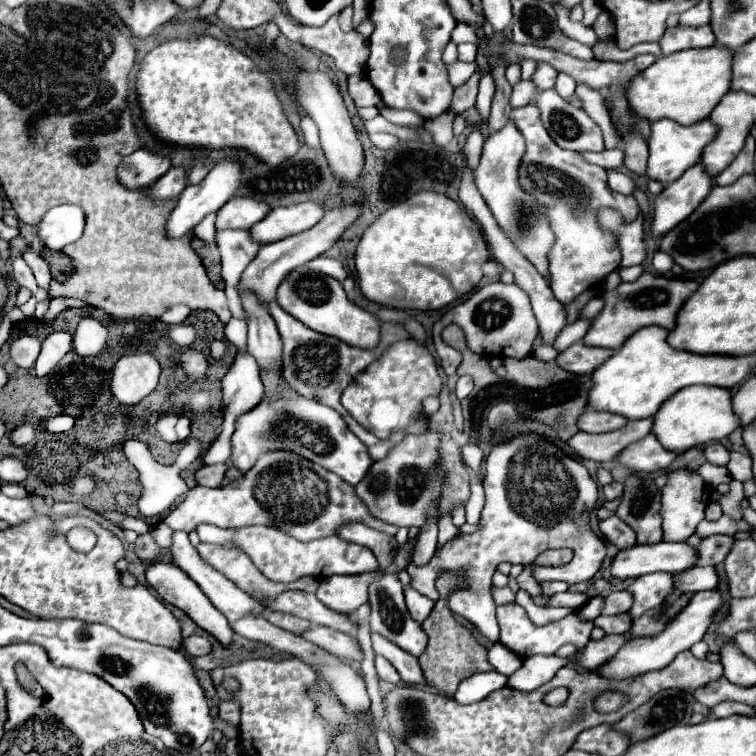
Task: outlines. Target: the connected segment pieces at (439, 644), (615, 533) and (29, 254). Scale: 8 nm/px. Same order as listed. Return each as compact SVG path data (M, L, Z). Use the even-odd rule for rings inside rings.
M442 573L438 577L438 581L436 581L436 589L438 589L438 593L442 597L436 601L436 607L432 609L430 617L422 623L422 629L428 635L428 647L418 657L418 661L420 661L426 683L430 687L434 687L438 693L452 697L462 679L466 679L466 677L470 677L474 673L480 673L480 671L492 671L492 665L486 659L486 647L482 647L474 639L474 635L466 627L462 627L458 621L450 621L450 611L448 611L446 603L448 603L450 593L454 589L460 589L460 581L456 579L456 575Z
M610 515L608 519L600 521L600 531L618 549L626 549L626 547L632 547L636 543L634 529L630 525L626 525L618 515Z
M26 251L24 253L24 261L30 265L30 269L34 271L34 277L38 281L38 285L42 289L48 289L50 287L50 281L52 281L52 275L50 275L50 267L48 263L34 251Z

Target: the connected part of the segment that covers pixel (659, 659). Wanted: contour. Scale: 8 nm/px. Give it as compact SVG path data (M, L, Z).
M698 591L690 603L674 617L674 621L656 637L646 637L646 639L634 639L630 643L626 643L602 669L600 673L608 679L626 679L626 677L634 677L638 673L648 673L648 671L656 671L662 669L666 665L670 665L670 661L674 661L674 657L686 649L690 649L696 641L700 641L704 637L704 633L708 631L708 627L714 621L716 611L722 607L722 593L720 591Z

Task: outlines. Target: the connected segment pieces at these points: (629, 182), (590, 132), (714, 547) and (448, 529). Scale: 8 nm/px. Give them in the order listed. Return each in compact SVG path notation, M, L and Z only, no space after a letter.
M618 169L608 171L608 185L610 185L612 191L622 193L622 195L632 195L636 191L636 187L638 187L636 181L630 175L626 175L626 173L618 171Z
M532 81L516 83L512 87L512 107L524 107L528 103L534 103L540 109L540 119L542 119L548 135L562 149L572 149L572 151L602 151L604 149L604 139L602 139L600 127L582 109L574 109L554 89L536 91L534 87L536 85Z
M712 535L702 539L698 545L698 563L700 567L704 565L720 565L726 559L726 553L732 545L734 537L732 535Z
M442 515L440 521L438 521L438 527L440 527L440 533L438 533L438 549L444 547L448 541L452 541L452 539L456 539L460 535L460 531L458 531L458 527L454 527L450 515Z

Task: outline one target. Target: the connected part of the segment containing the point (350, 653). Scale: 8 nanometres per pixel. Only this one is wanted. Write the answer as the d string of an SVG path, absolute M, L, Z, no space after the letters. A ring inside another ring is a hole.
M312 627L310 633L302 635L306 641L326 649L328 653L348 659L348 661L362 661L362 649L358 645L358 641L354 637L350 637L348 633L330 629L330 627Z

